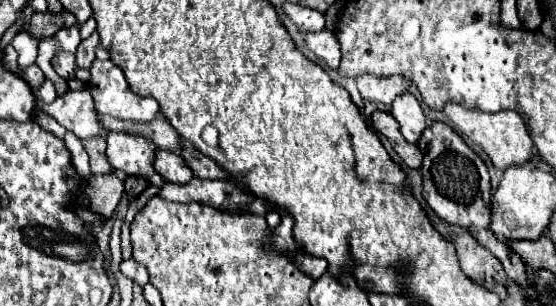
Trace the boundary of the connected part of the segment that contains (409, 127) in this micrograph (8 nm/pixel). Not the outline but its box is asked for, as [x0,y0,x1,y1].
[391,92,427,144]

